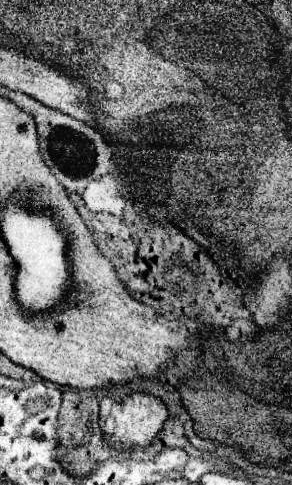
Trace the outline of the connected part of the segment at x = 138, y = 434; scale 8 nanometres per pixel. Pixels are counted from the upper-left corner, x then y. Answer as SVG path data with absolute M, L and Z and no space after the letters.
M138 392L128 396L122 402L116 402L114 398L106 396L100 402L100 430L104 434L104 440L110 442L110 448L130 452L132 448L148 448L158 438L164 422L168 418L168 410L160 398L154 398L150 394Z

